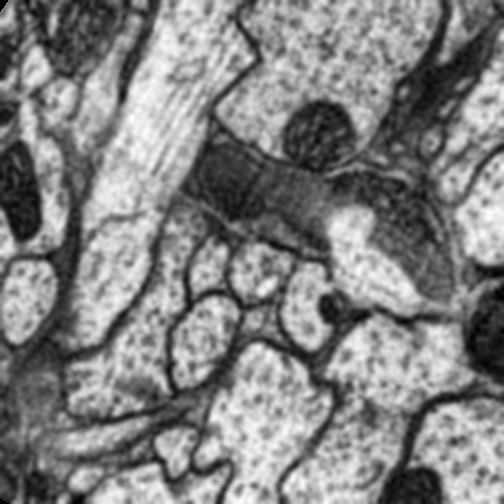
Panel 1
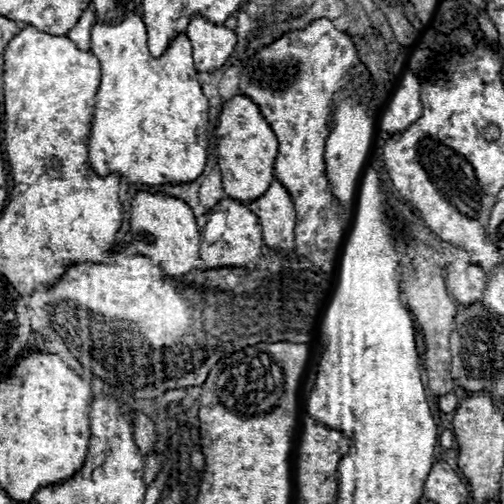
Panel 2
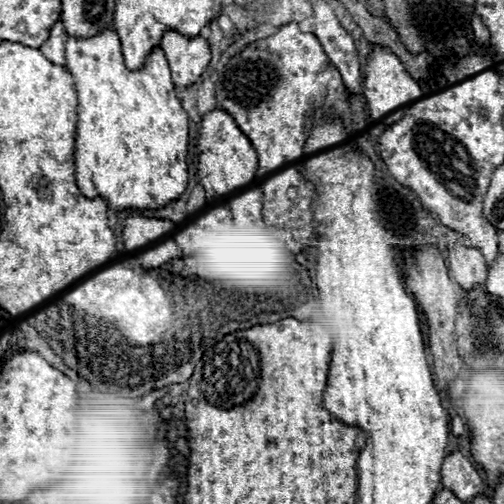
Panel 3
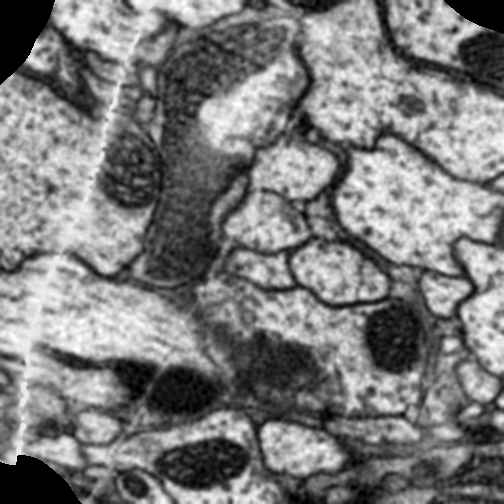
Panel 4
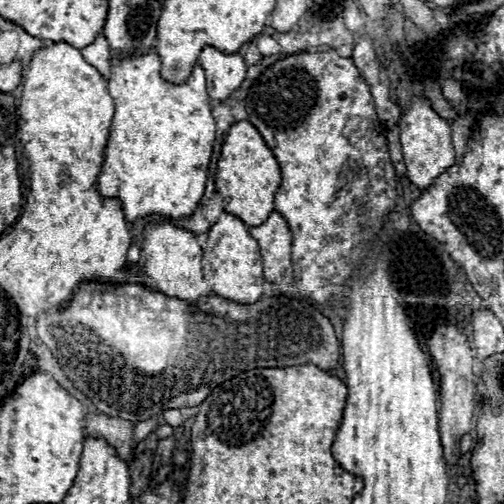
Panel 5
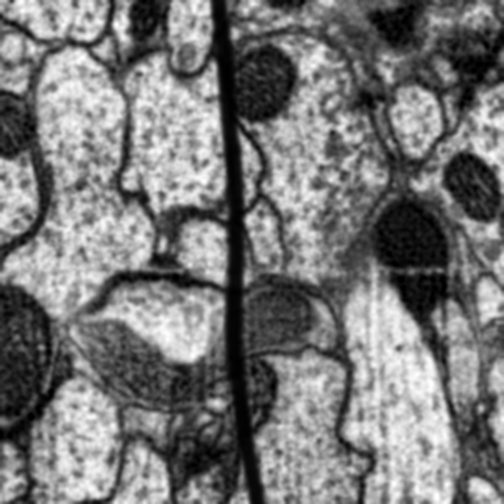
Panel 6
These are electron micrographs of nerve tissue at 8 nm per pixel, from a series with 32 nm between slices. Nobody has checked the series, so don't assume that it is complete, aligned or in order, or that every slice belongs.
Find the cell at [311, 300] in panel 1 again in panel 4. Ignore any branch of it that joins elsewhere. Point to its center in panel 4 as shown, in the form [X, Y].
[301, 170]

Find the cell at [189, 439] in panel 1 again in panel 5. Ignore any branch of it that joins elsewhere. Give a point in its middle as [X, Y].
[226, 73]

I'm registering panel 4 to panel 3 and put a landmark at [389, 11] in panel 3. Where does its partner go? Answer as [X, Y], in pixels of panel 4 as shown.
[380, 492]

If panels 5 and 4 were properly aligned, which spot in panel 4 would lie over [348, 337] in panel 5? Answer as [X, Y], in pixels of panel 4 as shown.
[148, 298]

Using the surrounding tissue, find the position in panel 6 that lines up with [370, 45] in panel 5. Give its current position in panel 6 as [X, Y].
[343, 22]

